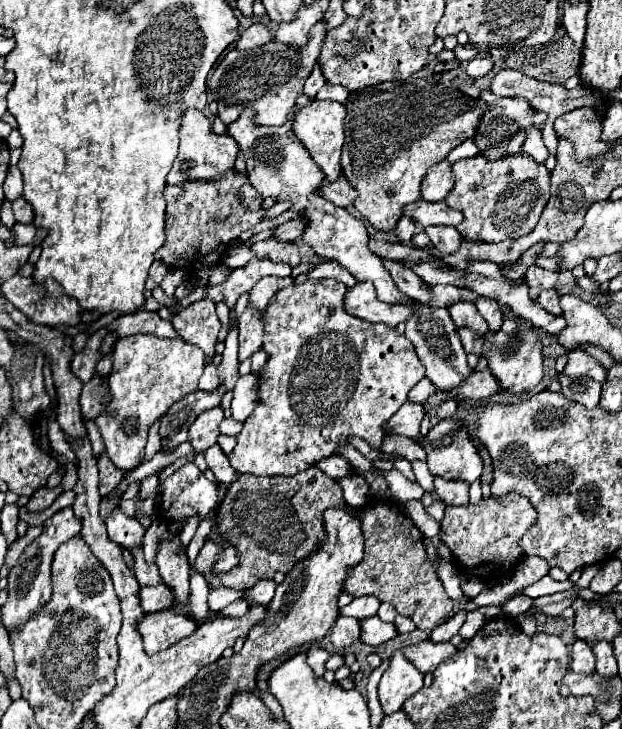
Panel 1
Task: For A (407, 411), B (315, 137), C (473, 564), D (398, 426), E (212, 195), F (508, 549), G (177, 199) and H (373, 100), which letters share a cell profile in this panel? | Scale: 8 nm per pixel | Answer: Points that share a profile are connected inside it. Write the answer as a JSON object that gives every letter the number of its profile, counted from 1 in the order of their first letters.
{"A":1,"B":2,"C":3,"D":1,"E":4,"F":3,"G":4,"H":5}

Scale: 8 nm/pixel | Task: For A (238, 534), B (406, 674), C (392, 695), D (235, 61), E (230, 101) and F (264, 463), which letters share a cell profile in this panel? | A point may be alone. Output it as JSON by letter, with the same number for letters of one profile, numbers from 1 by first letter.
{"A":1,"B":2,"C":2,"D":3,"E":3,"F":4}

